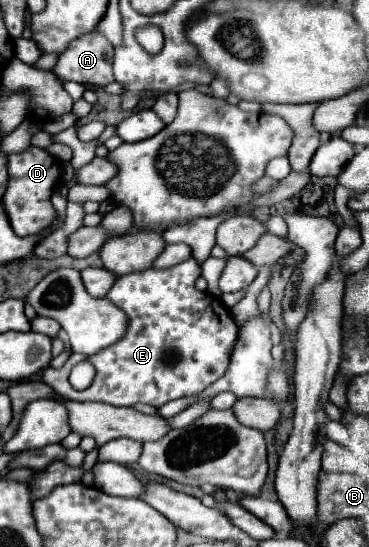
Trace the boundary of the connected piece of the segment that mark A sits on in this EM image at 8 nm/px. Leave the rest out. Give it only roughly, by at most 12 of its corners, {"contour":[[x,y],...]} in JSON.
{"contour":[[100,33],[74,39],[54,73],[108,85],[112,45]]}

